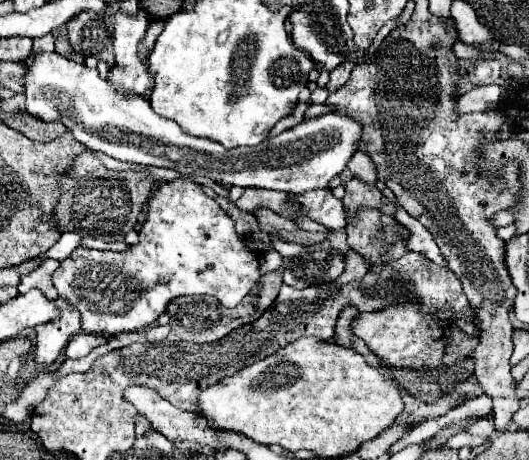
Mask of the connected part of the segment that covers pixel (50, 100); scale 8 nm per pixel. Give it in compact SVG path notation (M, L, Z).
M57 53L33 55L27 59L27 65L27 111L45 121L61 121L87 149L107 153L119 161L175 169L181 175L203 175L227 185L275 189L293 195L327 189L331 177L347 167L361 137L357 121L339 113L327 113L303 121L257 147L225 149L221 143L185 135L177 123L155 115L149 99L121 95L99 77L97 69L89 69Z

